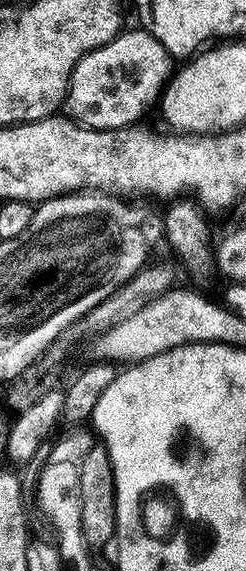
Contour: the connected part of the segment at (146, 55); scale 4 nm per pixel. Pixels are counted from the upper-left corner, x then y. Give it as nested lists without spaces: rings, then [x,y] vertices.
[[[136,31],[130,34],[129,40],[125,34],[118,35],[116,40],[110,40],[103,48],[91,50],[74,65],[67,81],[67,93],[69,92],[69,112],[78,125],[98,130],[124,129],[121,127],[135,119],[146,106],[149,92],[158,91],[156,82],[149,80],[149,67],[157,60],[159,46],[148,31]]]

